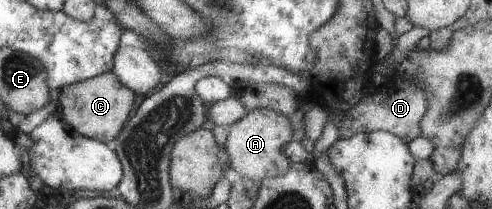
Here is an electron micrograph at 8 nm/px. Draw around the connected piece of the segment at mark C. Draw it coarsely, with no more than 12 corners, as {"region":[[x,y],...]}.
{"region":[[112,71],[61,89],[61,117],[106,144],[133,92]]}

